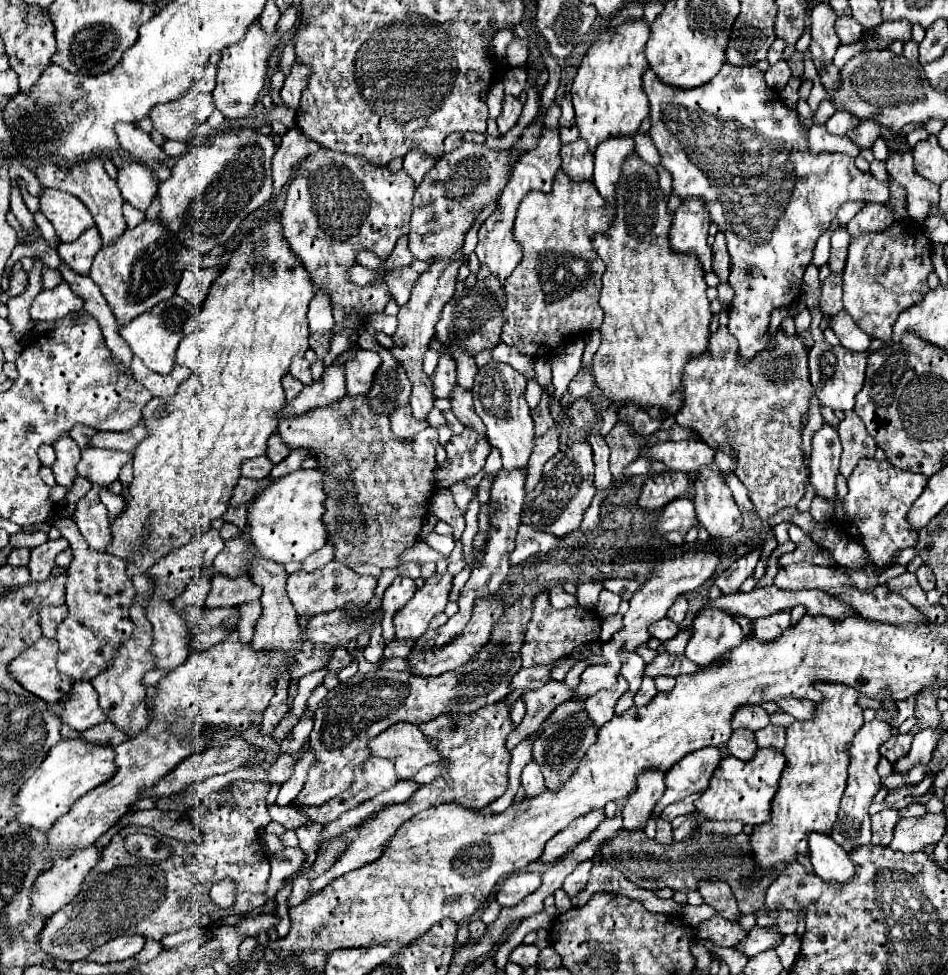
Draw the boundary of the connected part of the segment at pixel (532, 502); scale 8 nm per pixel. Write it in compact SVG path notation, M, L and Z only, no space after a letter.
M587 441L573 443L567 451L559 451L545 463L539 485L525 497L521 521L525 525L531 525L535 531L563 537L579 529L583 513L589 507L593 495L595 495L595 485L593 485L591 445L587 445Z

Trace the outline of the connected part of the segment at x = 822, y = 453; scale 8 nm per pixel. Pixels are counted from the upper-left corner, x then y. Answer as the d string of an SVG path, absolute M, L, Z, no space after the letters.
M827 421L813 435L813 453L809 461L811 483L817 489L817 495L823 499L833 499L835 493L835 477L839 473L839 457L841 457L841 441L837 437L837 429Z

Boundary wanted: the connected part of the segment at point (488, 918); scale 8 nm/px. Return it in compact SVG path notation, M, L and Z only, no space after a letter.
M496 901L490 902L488 907L484 909L484 914L482 915L482 921L488 926L495 919L497 919L502 907Z

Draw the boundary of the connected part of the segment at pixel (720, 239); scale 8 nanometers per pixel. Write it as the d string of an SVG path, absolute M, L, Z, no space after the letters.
M721 231L715 235L715 243L713 243L713 271L721 279L721 283L727 283L727 277L731 273L731 259L727 253L725 235Z

